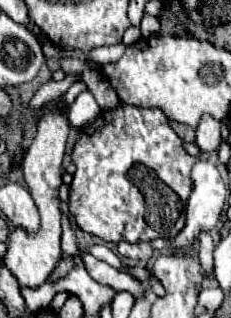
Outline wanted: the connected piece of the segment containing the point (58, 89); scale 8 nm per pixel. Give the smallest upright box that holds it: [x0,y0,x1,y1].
[27,74,79,110]

